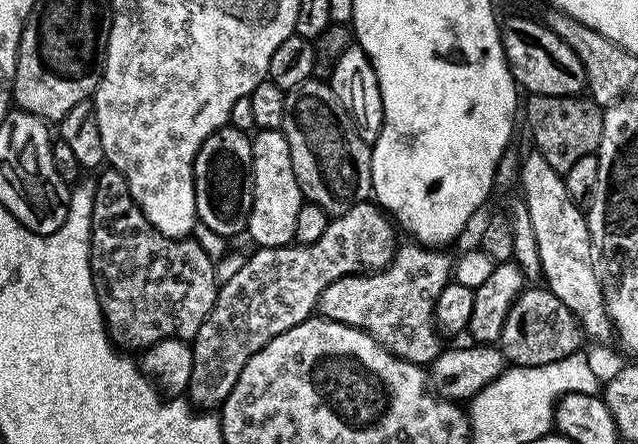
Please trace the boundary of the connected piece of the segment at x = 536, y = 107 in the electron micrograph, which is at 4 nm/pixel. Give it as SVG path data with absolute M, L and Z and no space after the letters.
M529 94L527 100L529 100L529 103L527 103L526 106L524 103L523 118L525 114L526 120L529 121L529 130L531 133L533 133L532 145L543 156L543 160L547 160L547 164L551 164L551 168L555 173L563 176L583 156L587 156L588 154L596 154L597 149L599 148L599 144L601 143L601 137L603 136L603 120L605 119L605 116L602 107L598 106L597 103L594 102L592 98L588 96L574 96L571 98L564 98L564 96L547 96L546 94Z

